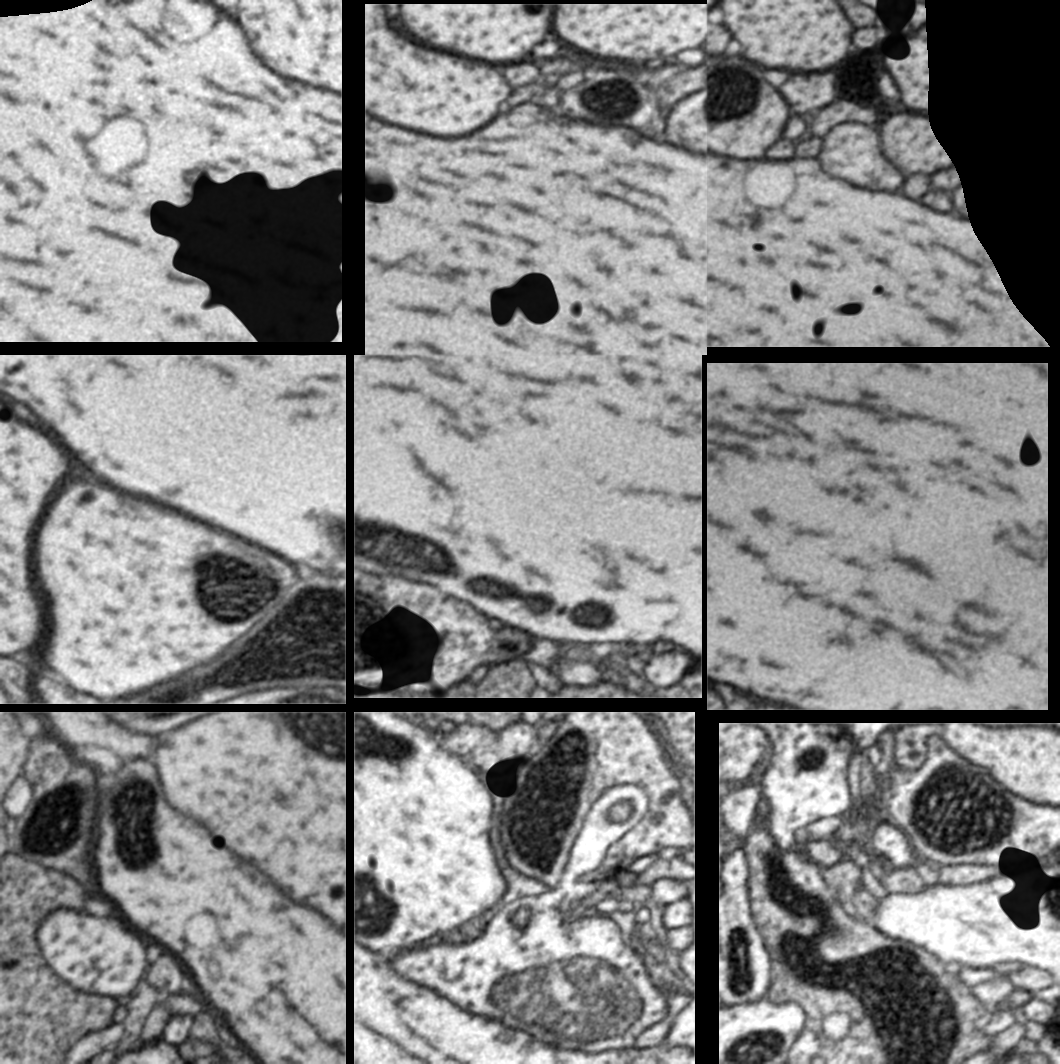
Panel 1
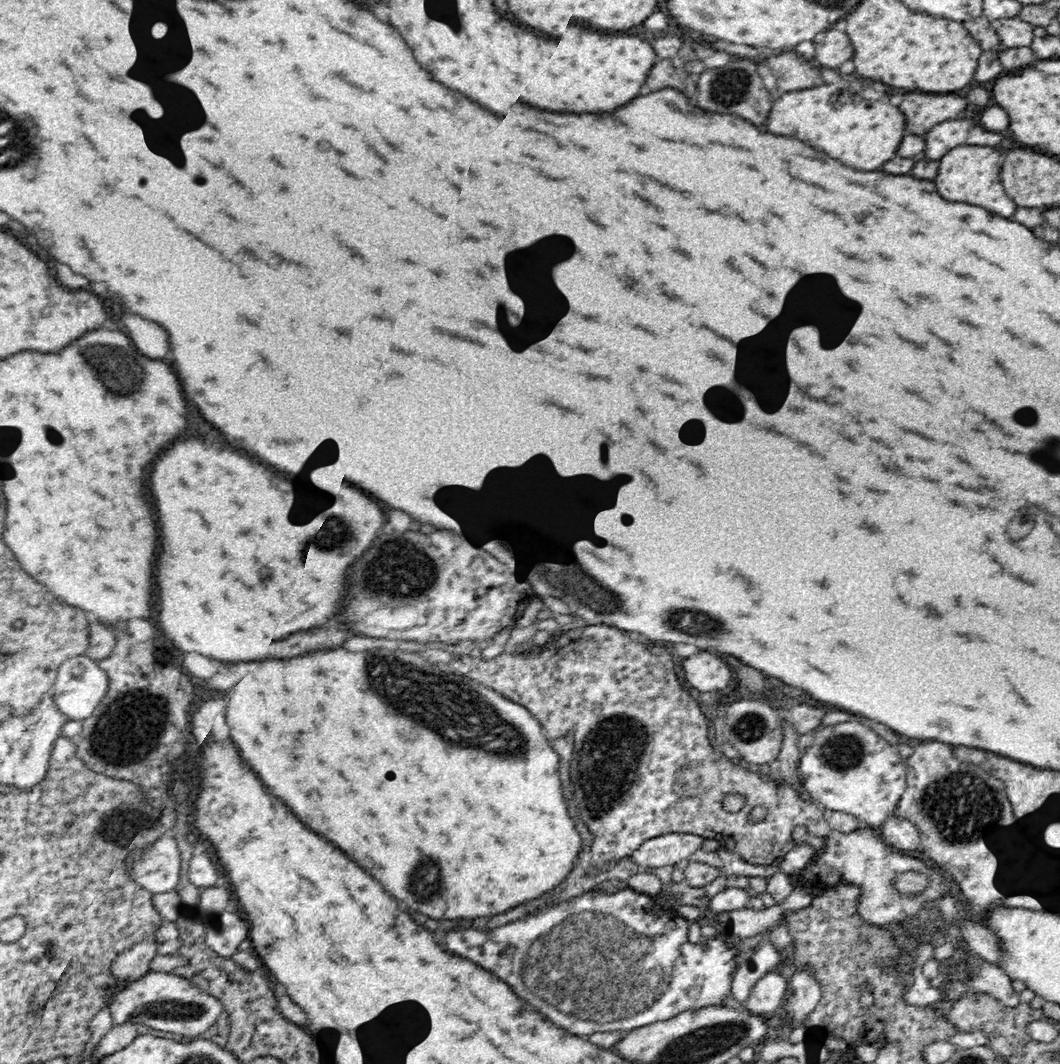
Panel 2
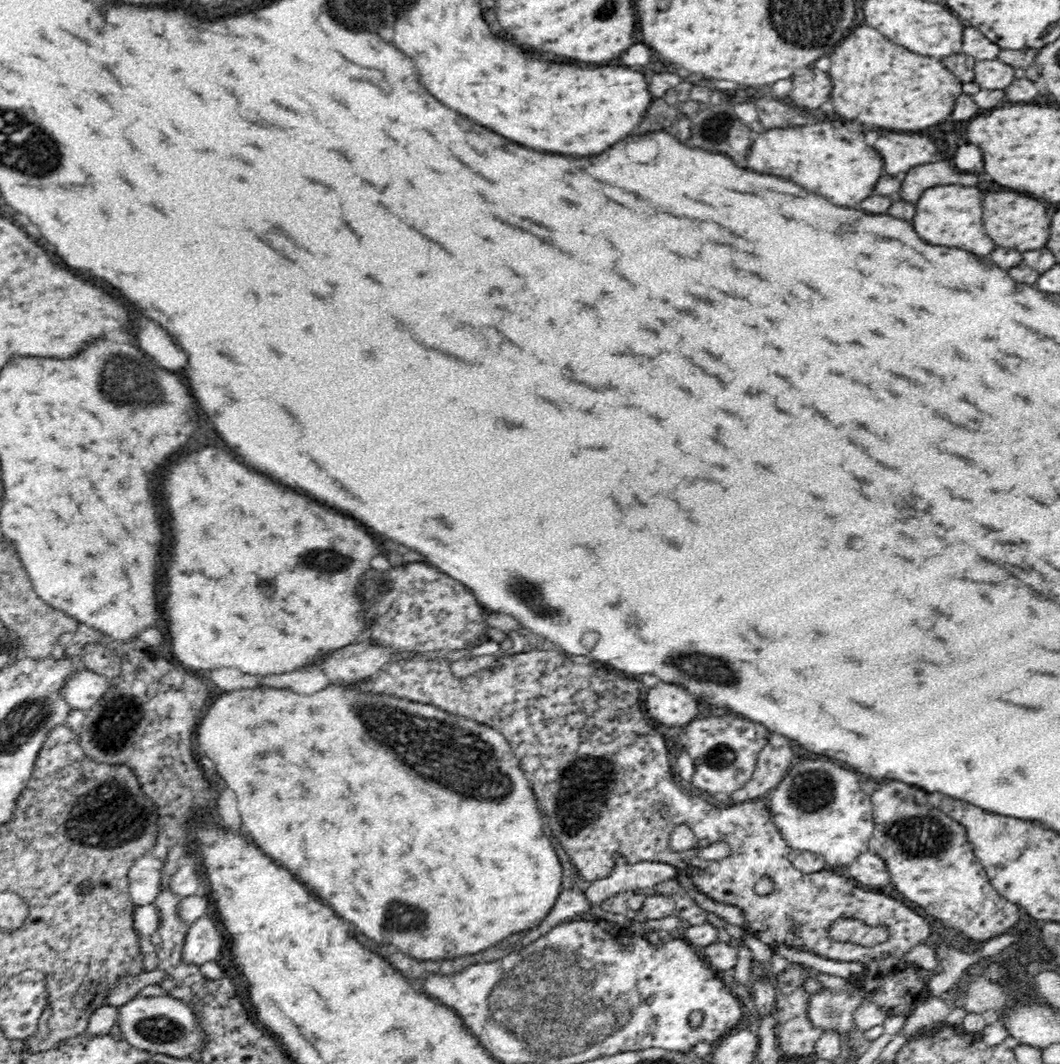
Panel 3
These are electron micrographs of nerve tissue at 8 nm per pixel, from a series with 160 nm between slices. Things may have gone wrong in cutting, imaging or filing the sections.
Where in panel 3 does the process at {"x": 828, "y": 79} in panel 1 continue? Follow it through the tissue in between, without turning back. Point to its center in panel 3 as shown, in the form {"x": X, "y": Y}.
{"x": 901, "y": 153}

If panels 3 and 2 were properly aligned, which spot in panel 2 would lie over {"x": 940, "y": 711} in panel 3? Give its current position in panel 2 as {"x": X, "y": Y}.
{"x": 975, "y": 673}

